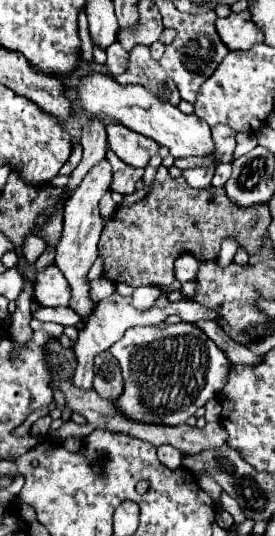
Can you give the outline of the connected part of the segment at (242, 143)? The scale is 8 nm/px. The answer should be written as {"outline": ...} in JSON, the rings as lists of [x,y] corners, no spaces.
{"outline":[[[238,133],[238,135],[236,135],[236,151],[234,151],[234,155],[236,155],[236,157],[242,157],[242,155],[248,153],[250,149],[254,149],[256,145],[258,145],[256,135],[244,135],[244,133]]]}

